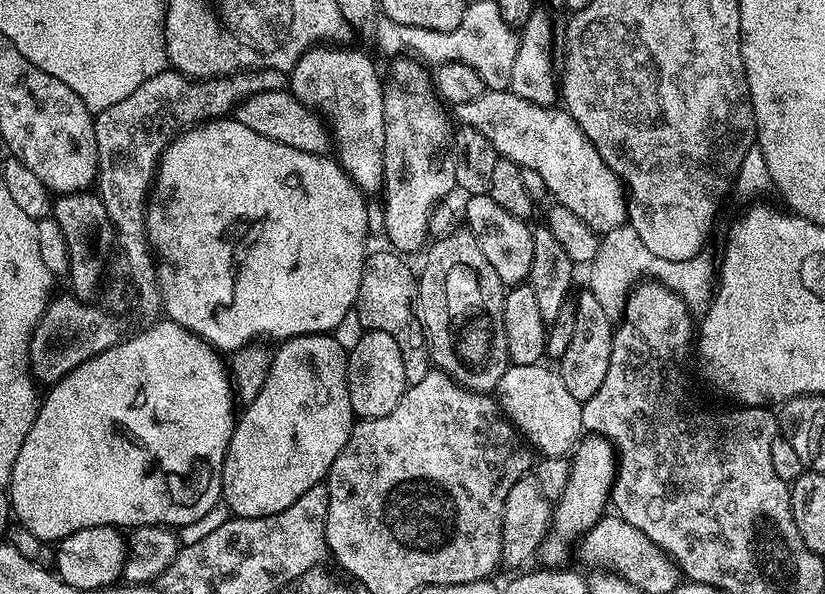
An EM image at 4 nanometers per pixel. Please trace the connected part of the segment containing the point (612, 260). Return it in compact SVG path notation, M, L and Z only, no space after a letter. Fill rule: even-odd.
M625 222L619 228L600 236L598 250L592 263L586 268L588 272L586 288L594 294L594 298L598 298L602 310L606 310L608 316L616 318L624 311L624 302L628 299L630 285L633 283L632 276L651 278L677 292L693 313L703 314L708 311L708 305L711 304L714 295L714 264L706 257L707 255L701 254L689 260L658 258L650 254L646 246L642 246L642 238L638 238L632 225Z

